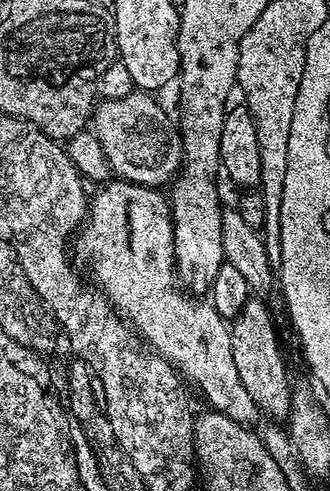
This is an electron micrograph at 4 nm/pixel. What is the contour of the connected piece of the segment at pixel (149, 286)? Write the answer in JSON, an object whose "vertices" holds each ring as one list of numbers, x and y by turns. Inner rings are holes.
{"vertices":[[117,177,105,182,101,187,104,188,97,195,91,196,87,216,82,226,75,232,75,262,79,266,81,263,92,274,91,282,99,288,108,302,123,316,128,326,155,354,171,363,185,380,193,379,200,386,200,391,211,410,238,421,243,427,255,428,261,422,262,412,254,397,250,397,246,385,242,385,242,377,238,377,238,368,234,365,234,349,230,345,232,329,229,320,223,319,212,308,211,302,178,286,172,204,169,196,155,187,128,183,127,180]]}

